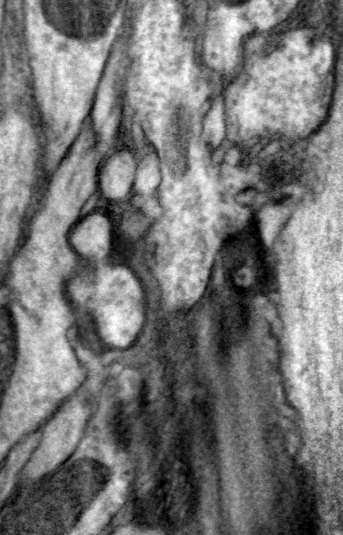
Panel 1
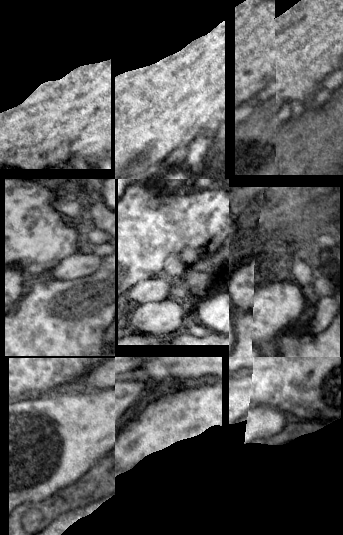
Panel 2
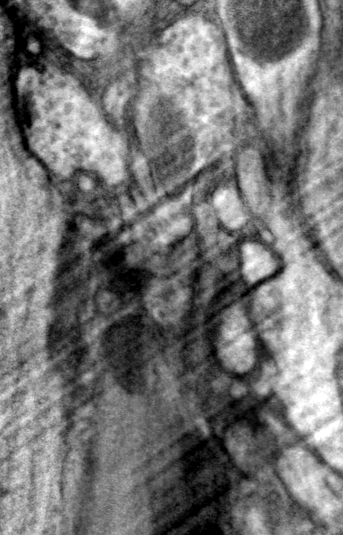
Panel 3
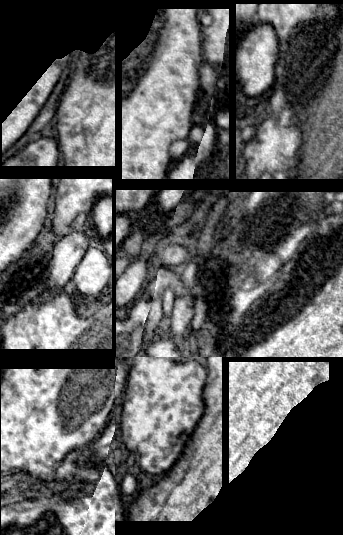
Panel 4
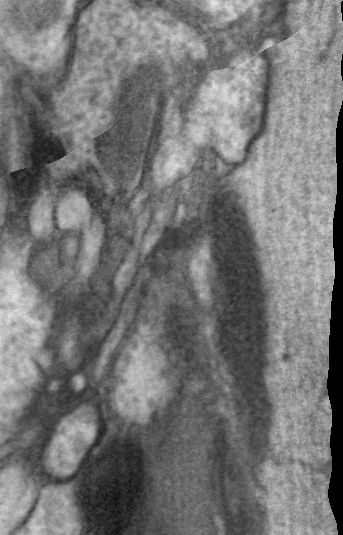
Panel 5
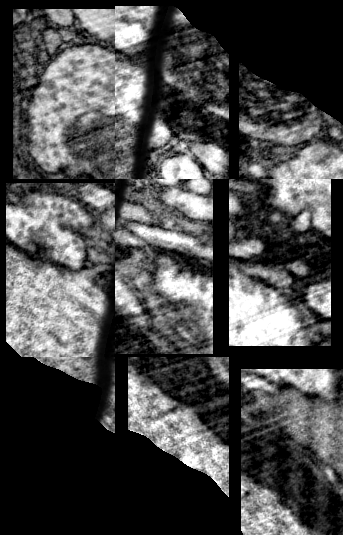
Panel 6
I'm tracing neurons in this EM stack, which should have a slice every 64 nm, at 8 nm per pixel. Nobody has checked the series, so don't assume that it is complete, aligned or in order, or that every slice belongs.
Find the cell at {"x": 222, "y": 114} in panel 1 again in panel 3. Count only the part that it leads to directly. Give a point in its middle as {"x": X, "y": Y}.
{"x": 140, "y": 164}

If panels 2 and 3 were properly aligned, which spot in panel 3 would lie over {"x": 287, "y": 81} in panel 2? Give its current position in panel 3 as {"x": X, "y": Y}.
{"x": 49, "y": 448}

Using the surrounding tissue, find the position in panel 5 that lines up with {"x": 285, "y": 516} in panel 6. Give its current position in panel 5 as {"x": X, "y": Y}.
{"x": 272, "y": 500}

